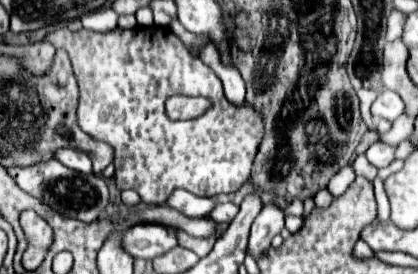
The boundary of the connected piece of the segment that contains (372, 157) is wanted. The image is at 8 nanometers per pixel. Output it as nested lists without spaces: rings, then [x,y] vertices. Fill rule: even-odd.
[[[376,142],[376,144],[372,144],[368,148],[366,156],[376,168],[384,168],[394,160],[394,152],[396,152],[396,146],[390,146],[390,144],[384,144],[384,142]]]

